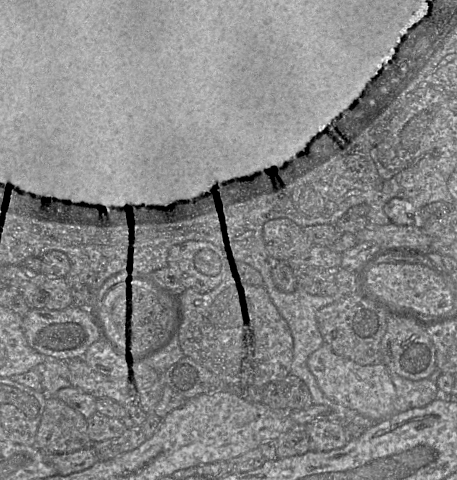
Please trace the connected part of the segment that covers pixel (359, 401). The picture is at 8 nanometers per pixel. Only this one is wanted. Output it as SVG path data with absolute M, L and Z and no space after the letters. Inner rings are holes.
M324 344L309 356L307 366L316 378L321 391L331 401L375 422L398 413L395 409L396 392L391 373L384 364L360 365L336 355L328 345Z

